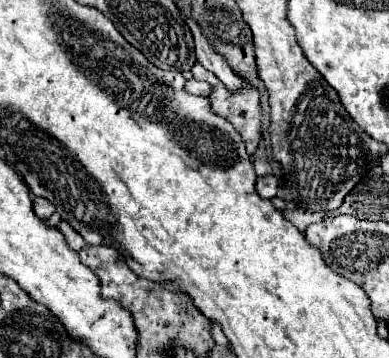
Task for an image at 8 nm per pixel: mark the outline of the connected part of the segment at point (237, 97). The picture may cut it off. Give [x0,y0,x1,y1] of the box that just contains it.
[192,62,262,154]

